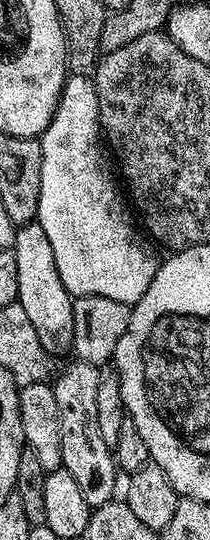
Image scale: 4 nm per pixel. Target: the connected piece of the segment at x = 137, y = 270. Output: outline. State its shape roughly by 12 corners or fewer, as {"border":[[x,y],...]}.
{"border":[[72,73],[46,131],[36,220],[73,298],[135,305],[153,242]]}

